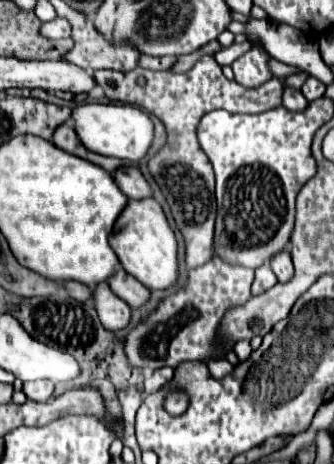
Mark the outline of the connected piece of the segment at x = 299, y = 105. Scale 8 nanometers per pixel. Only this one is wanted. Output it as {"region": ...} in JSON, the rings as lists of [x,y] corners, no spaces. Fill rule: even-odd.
{"region":[[[283,84],[283,106],[293,112],[301,112],[307,108],[307,100],[299,90],[287,88],[287,84]]]}

